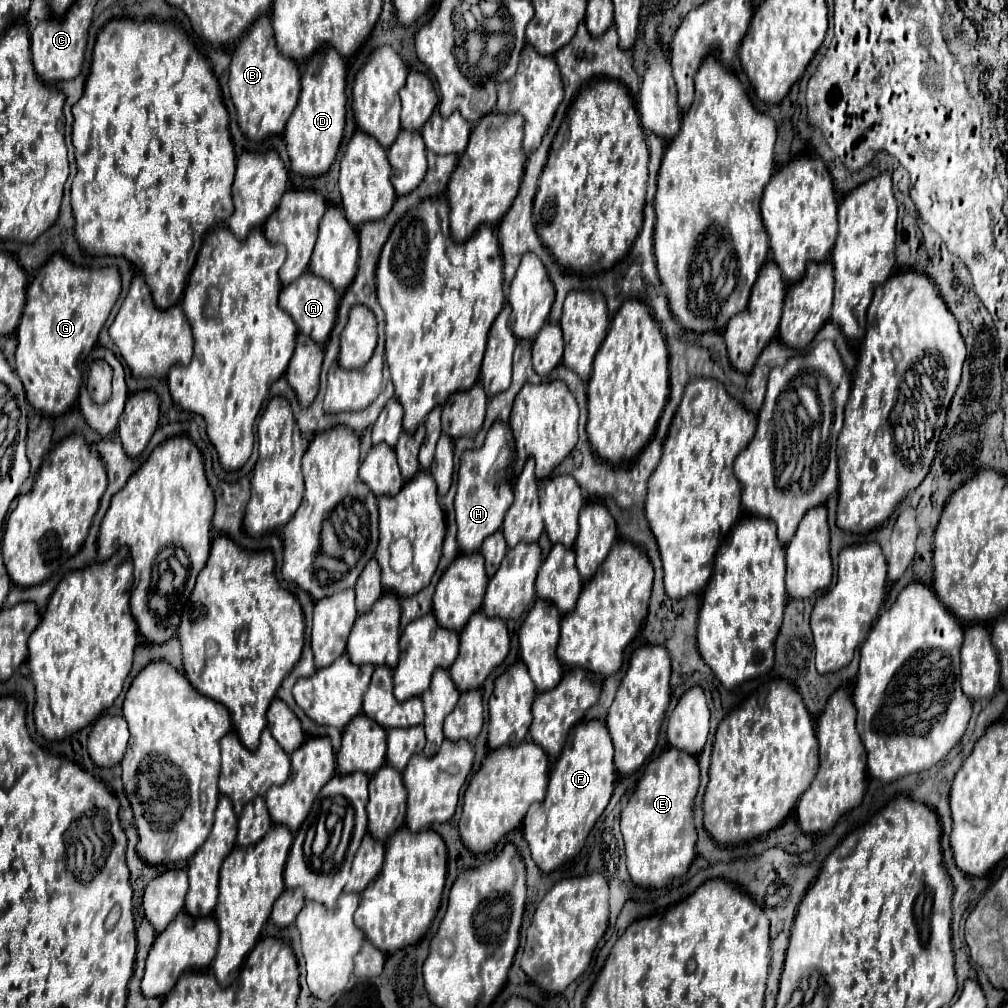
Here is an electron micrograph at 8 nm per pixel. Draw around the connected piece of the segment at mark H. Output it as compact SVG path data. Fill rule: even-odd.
M496 424L496 428L492 428L492 432L488 432L486 436L486 444L480 450L468 450L462 456L462 466L460 466L460 478L458 478L458 492L456 492L456 500L454 500L454 508L456 508L456 522L458 522L458 544L462 552L476 552L480 550L480 544L484 542L486 536L494 534L504 520L504 512L508 510L508 504L512 500L494 500L498 496L498 488L502 484L504 478L490 478L490 468L504 444L508 444L512 438L510 428L504 424Z

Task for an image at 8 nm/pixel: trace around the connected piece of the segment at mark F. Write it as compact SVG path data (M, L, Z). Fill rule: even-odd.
M600 720L580 722L572 728L566 746L550 772L550 784L546 800L532 804L524 818L524 838L530 846L532 860L536 866L550 874L560 864L578 856L584 848L586 838L598 818L602 816L606 804L612 798L616 782L614 768L614 746L608 734L608 728Z

